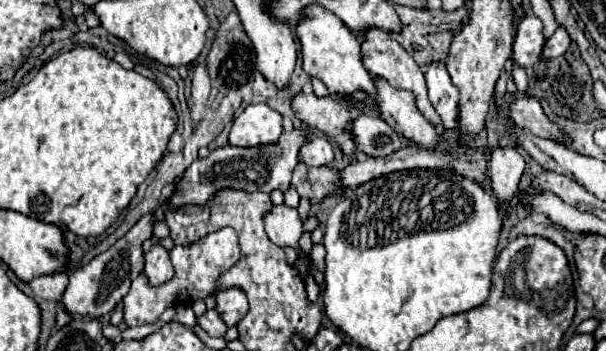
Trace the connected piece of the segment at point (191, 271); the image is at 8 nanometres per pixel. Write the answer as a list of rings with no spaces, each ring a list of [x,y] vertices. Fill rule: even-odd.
[[[222,228],[218,232],[208,234],[206,238],[198,240],[192,246],[174,246],[170,250],[170,258],[172,258],[176,276],[172,280],[168,280],[166,284],[154,288],[148,284],[144,274],[140,274],[132,282],[130,292],[124,296],[124,320],[128,326],[140,326],[140,324],[156,322],[168,306],[176,306],[180,302],[192,304],[194,300],[200,300],[200,298],[206,298],[208,294],[214,294],[216,292],[216,278],[222,272],[226,272],[228,268],[232,268],[240,258],[238,236],[232,228]]]

